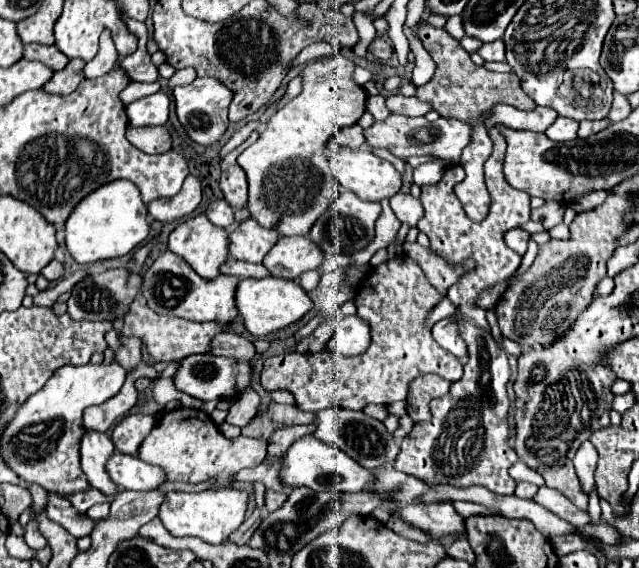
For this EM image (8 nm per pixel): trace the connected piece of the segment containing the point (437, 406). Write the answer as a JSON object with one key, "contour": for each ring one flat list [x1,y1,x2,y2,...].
{"contour":[[495,127,488,133,493,142,493,151,485,161,485,183,491,195,491,211,487,219,481,223,469,221,461,201,453,193,453,187,465,179,463,165,451,165,439,183,421,187,425,215,417,223,417,229,429,237,431,251,453,267,469,259,475,261,475,267,465,271,459,281,447,289,447,297,457,309,455,323,459,327,461,339,467,343,469,361,465,365,463,377,457,383,451,383,449,395,431,401,431,419,415,423,413,431,403,439,401,453,395,459,395,469,415,475,427,483,449,483,455,487,483,485,493,493,511,495,517,483,509,477,507,469,519,459,517,453,507,445,509,399,505,385,511,377,511,371,507,353,491,337,485,317,487,311,477,305,477,299,483,291,509,279,519,267,521,255,503,243,503,233,529,221,529,195,509,187,505,181,505,139]]}

